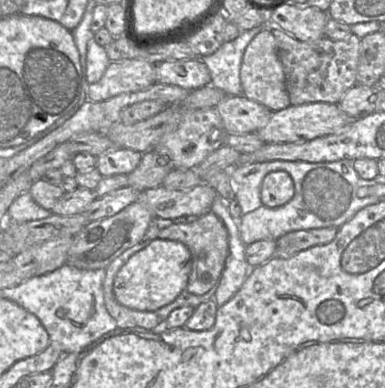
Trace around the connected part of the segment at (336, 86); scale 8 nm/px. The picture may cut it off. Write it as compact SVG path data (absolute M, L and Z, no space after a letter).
M278 27L272 28L272 33L283 66L291 105L314 102L338 104L343 95L357 84L361 39L355 34L340 41L322 37L313 42L304 42Z

